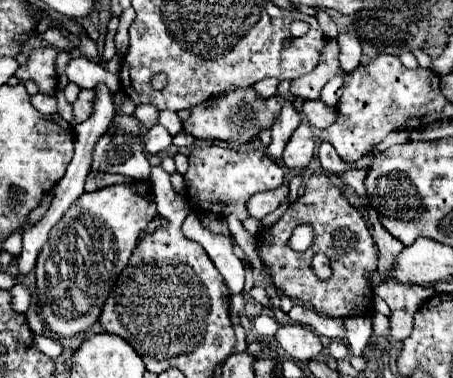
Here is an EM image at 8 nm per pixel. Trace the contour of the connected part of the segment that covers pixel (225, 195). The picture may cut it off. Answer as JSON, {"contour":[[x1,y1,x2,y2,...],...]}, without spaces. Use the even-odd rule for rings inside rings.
{"contour":[[287,100,281,114,277,116,277,120,273,124,273,140,267,148,251,150,251,152,225,148,219,144,193,148,193,152,189,154,189,170,185,174,187,194,191,194,191,198,199,200,201,210,207,210,211,214,221,214,221,216,233,214,239,220,247,220,249,218,247,202,251,200,251,196,257,192,275,190,283,184,283,178,285,178,285,170,281,164,283,150,285,150,285,144,289,142,291,134,299,126,299,122,301,122,299,114,295,112,293,104]]}

